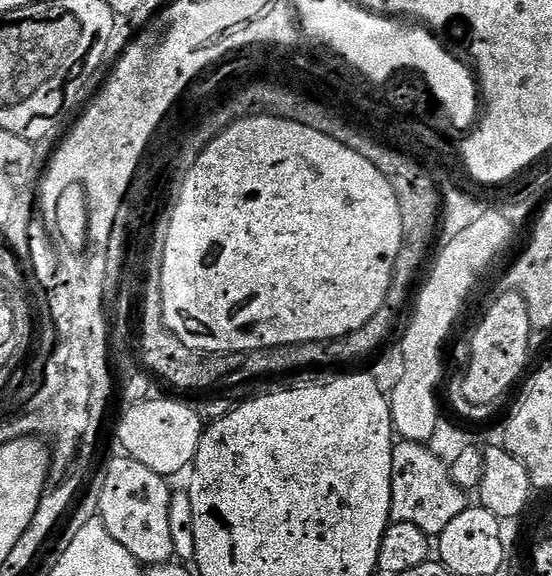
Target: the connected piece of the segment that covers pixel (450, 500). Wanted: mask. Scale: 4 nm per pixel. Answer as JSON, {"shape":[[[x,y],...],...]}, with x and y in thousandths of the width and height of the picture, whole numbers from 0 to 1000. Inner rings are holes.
{"shape":[[[721,762],[714,769],[708,788],[708,892],[705,899],[716,910],[741,906],[745,913],[759,913],[759,920],[766,920],[781,934],[790,934],[803,920],[810,920],[817,899],[839,892],[846,878],[846,858],[817,830],[813,806],[799,800],[781,780],[783,776],[754,771],[743,764]]]}

